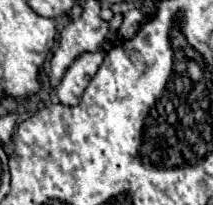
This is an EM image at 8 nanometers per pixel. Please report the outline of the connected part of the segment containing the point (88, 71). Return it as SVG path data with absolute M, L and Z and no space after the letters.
M95 51L95 53L85 53L79 55L71 67L65 71L59 87L57 87L57 95L61 99L63 105L77 105L85 87L89 85L89 81L93 79L93 75L97 73L99 65L103 63L105 51Z

